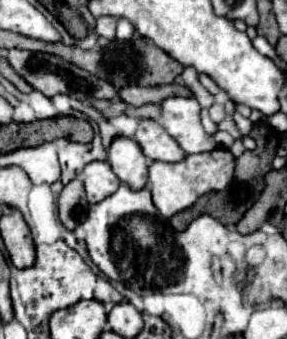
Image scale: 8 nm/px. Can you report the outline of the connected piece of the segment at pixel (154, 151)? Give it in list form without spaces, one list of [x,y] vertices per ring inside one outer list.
[[[141,120],[139,130],[135,132],[133,140],[143,148],[143,154],[149,160],[161,160],[161,162],[181,162],[185,160],[183,148],[173,140],[165,128],[155,120]]]

